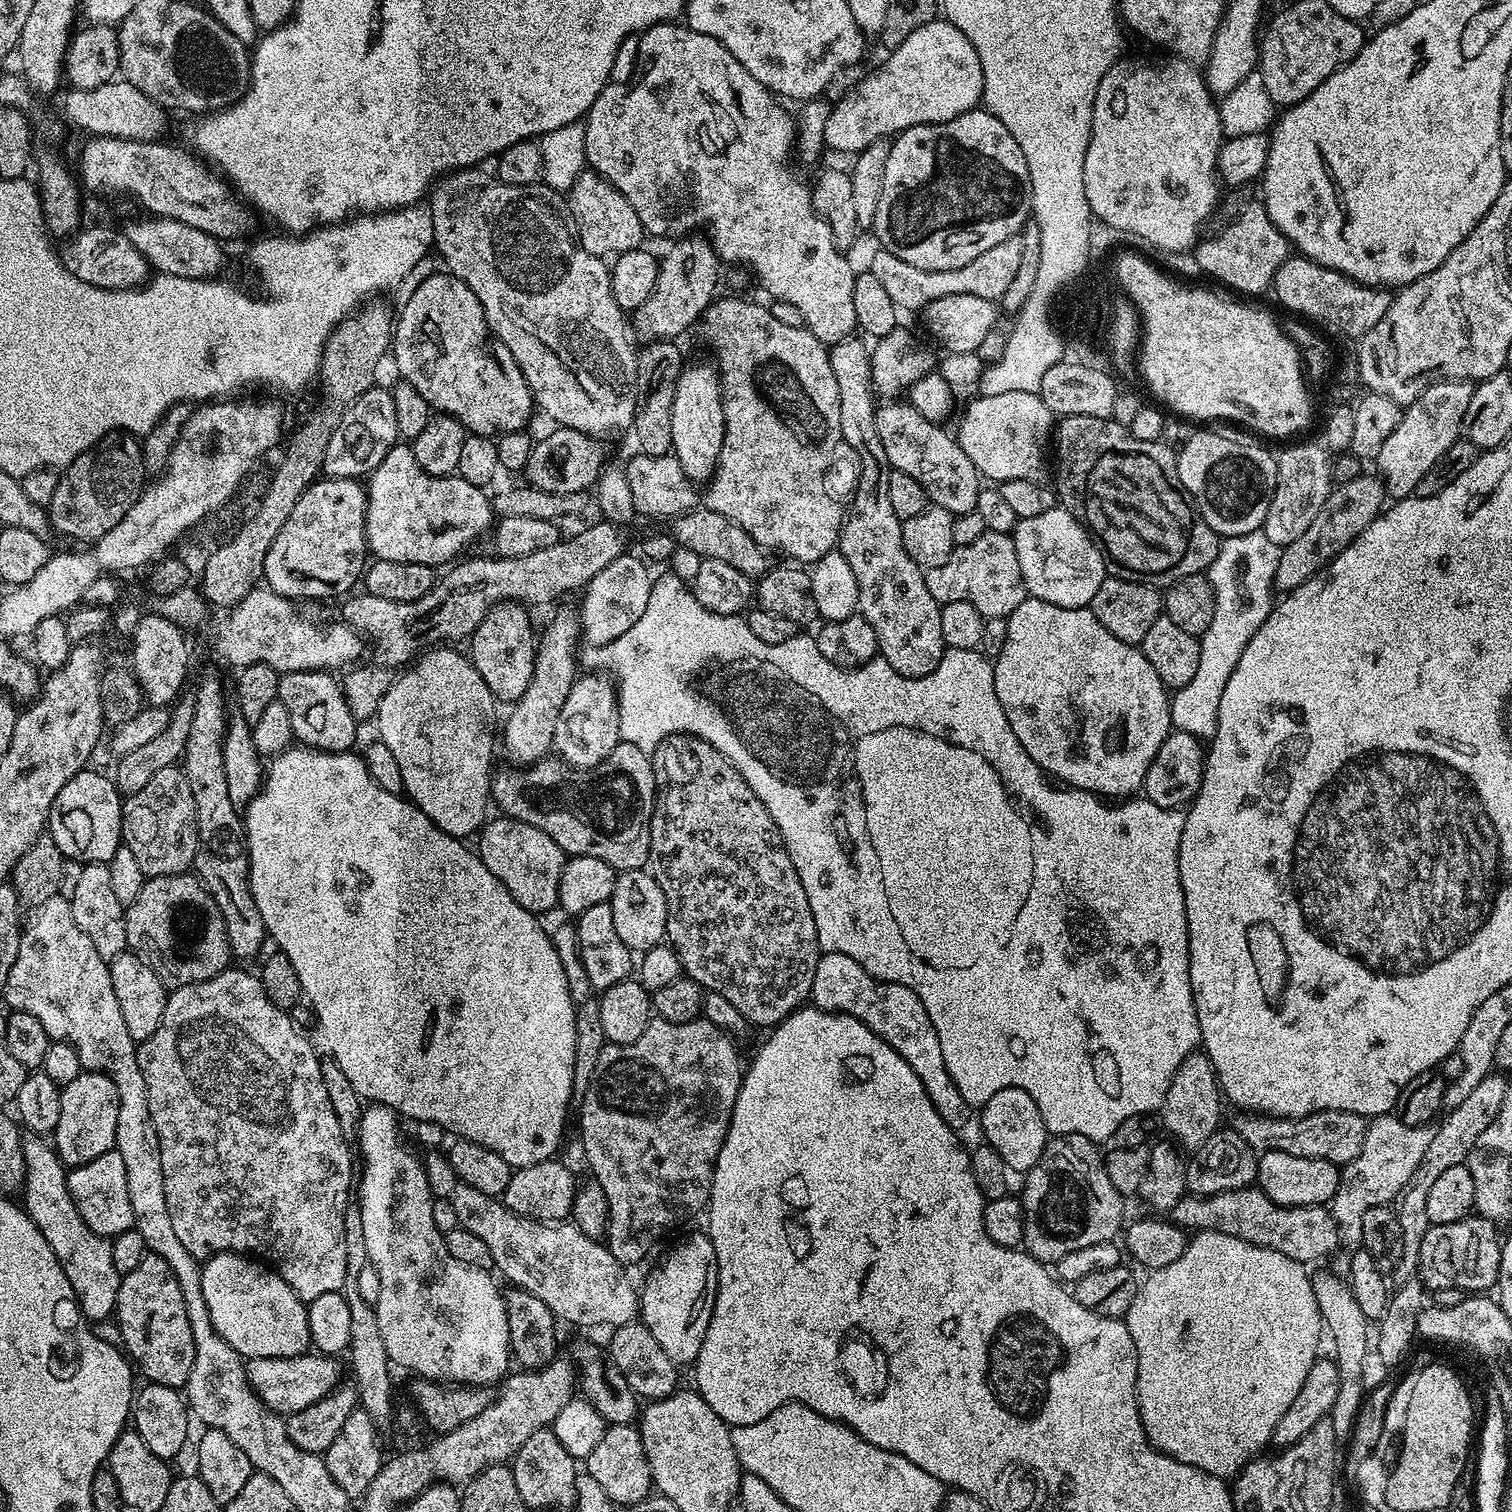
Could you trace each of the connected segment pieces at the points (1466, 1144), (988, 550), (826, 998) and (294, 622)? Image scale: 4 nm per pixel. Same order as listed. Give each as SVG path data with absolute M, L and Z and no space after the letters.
M1490 1074L1486 1078L1482 1078L1482 1082L1478 1082L1478 1086L1474 1086L1474 1091L1457 1108L1451 1109L1447 1113L1448 1117L1445 1115L1435 1125L1430 1138L1430 1147L1426 1149L1422 1162L1418 1162L1418 1170L1414 1170L1414 1174L1410 1174L1410 1182L1406 1182L1406 1186L1402 1186L1400 1195L1394 1201L1398 1226L1402 1226L1402 1258L1398 1258L1398 1266L1394 1266L1390 1273L1393 1285L1405 1284L1407 1280L1413 1279L1417 1275L1422 1238L1426 1238L1426 1230L1430 1227L1426 1214L1426 1198L1429 1197L1430 1190L1434 1187L1434 1181L1438 1179L1438 1174L1450 1170L1450 1166L1465 1163L1470 1150L1474 1150L1474 1142L1478 1142L1482 1130L1486 1130L1486 1126L1490 1126L1490 1122L1494 1122L1498 1110L1502 1110L1502 1098L1506 1098L1506 1090L1510 1084L1509 1081L1503 1080L1503 1078L1505 1079L1503 1075L1500 1075L1501 1077L1496 1075L1500 1074Z
M986 531L982 538L975 542L957 546L946 558L942 566L927 569L924 574L926 590L930 590L941 606L950 602L970 602L974 610L984 617L1007 617L1024 600L1029 599L1029 592L1023 584L1021 567L1018 566L1018 555L1011 535L1006 532Z
M824 952L818 962L818 970L814 970L814 986L810 997L815 1007L826 1012L846 1012L858 1018L878 1038L882 1038L906 1062L910 1062L910 1070L918 1074L930 1102L948 1125L954 1129L963 1129L968 1120L970 1109L968 1103L958 1094L958 1086L954 1086L954 1078L946 1070L946 1062L942 1059L942 1046L938 1046L938 1034L932 1025L930 1014L926 1014L926 1006L910 990L901 984L887 984L884 980L875 980L870 973L862 970L850 954L841 952Z
M257 586L250 590L250 594L246 594L246 598L242 598L238 601L237 604L231 605L227 609L228 612L224 616L224 621L221 622L220 625L216 628L216 648L220 651L220 656L225 660L228 664L233 664L233 669L239 670L245 668L246 666L254 666L255 664L265 664L266 666L270 666L273 670L278 673L286 673L286 672L297 672L298 670L337 670L336 668L343 669L345 666L351 665L353 662L359 661L361 657L360 655L365 655L366 652L366 644L362 639L359 632L356 631L355 628L350 627L349 624L345 624L343 622L337 622L337 624L323 624L322 621L319 620L316 616L311 616L308 612L303 612L301 605L297 603L297 601L289 600L287 596L280 596L278 593L273 592L271 588L267 586Z

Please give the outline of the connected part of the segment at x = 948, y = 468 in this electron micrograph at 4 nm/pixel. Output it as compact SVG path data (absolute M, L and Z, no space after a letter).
M884 402L876 409L878 438L882 438L882 450L886 450L889 465L902 474L910 474L922 490L926 490L932 504L950 510L953 516L976 511L976 503L982 489L980 472L966 458L966 450L956 441L946 427L928 421L909 402Z

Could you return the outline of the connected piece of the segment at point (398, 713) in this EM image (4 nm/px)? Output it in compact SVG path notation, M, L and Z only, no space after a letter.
M436 646L431 650L425 651L411 666L405 667L404 672L395 677L390 686L390 690L386 690L386 694L382 698L382 702L378 706L374 717L374 724L380 727L378 738L386 746L390 746L390 750L394 753L394 759L397 760L398 766L402 769L402 782L404 783L404 791L407 799L411 800L417 808L422 810L422 814L426 814L426 818L430 818L442 829L446 834L451 836L459 836L468 838L468 835L479 833L480 829L486 823L486 817L489 815L488 804L490 808L490 793L492 790L492 777L494 775L494 767L492 768L492 731L497 731L498 720L496 724L496 707L497 701L492 695L490 686L486 686L486 682L482 682L482 674L478 674L478 670L473 666L471 659L467 655L464 656L460 652L455 652L452 646Z

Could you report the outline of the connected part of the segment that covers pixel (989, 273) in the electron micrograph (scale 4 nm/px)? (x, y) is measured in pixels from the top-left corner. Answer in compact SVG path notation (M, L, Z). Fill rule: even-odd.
M1019 234L1006 238L998 246L986 250L986 254L978 254L974 262L966 262L966 266L958 266L958 270L942 270L927 272L918 270L918 266L910 266L910 262L902 262L894 254L876 250L872 256L870 271L874 278L886 289L886 294L896 303L897 309L919 313L930 302L938 302L938 298L950 298L950 294L974 294L974 298L986 298L999 301L1006 294L1010 282L1014 282L1014 274L1018 274L1018 265L1022 262L1022 238Z

